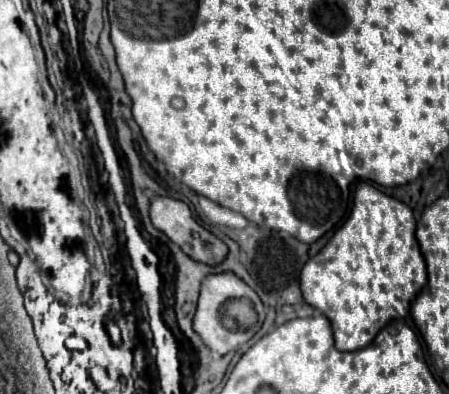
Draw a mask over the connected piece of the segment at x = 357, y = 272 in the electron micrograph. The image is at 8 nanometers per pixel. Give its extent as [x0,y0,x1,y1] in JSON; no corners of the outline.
[299,182,427,352]

